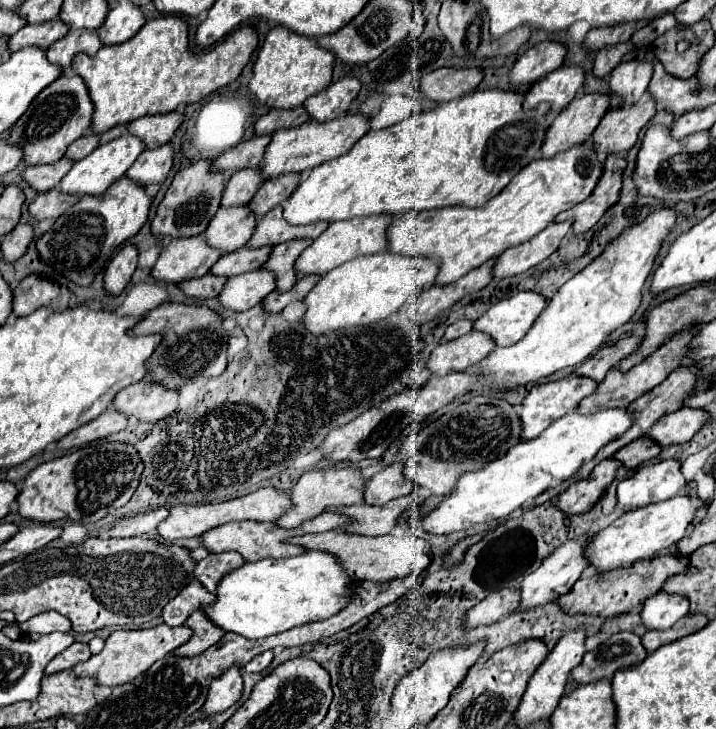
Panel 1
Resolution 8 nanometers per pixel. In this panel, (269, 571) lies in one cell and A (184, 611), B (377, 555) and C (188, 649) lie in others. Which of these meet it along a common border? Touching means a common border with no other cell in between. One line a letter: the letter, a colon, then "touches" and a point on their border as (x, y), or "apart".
A: touches (209, 603)
B: touches (338, 558)
C: touches (212, 621)

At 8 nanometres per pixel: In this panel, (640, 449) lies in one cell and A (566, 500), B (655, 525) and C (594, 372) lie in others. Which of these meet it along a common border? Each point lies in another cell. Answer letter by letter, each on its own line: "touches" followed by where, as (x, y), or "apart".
A: touches (619, 460)
B: apart
C: apart

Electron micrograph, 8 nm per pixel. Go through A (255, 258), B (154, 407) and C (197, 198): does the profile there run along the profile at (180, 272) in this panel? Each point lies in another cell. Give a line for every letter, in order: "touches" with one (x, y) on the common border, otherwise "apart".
A: touches (213, 264)
B: apart
C: touches (188, 237)

